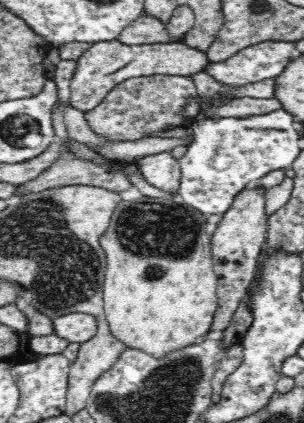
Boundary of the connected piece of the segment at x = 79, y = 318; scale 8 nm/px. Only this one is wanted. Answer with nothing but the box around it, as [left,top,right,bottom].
[54,313,97,343]

